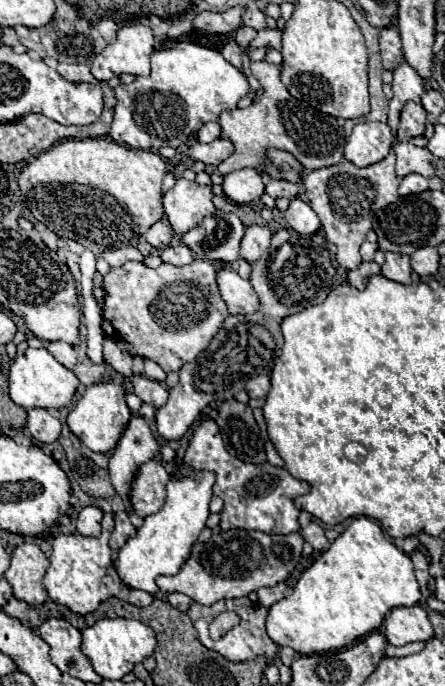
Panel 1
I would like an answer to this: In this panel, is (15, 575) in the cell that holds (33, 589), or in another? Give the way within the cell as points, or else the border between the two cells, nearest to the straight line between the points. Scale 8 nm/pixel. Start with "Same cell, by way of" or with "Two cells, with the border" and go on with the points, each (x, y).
Same cell, by way of (18, 590)

